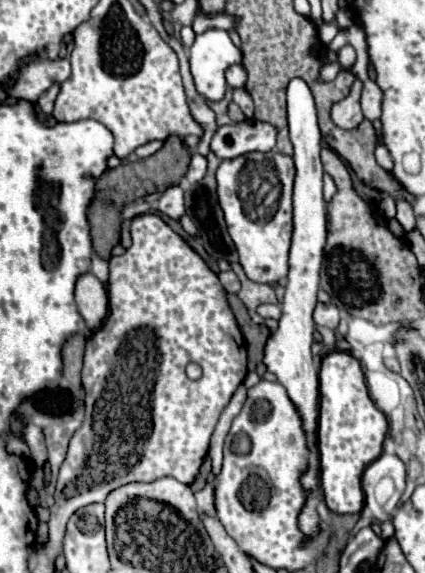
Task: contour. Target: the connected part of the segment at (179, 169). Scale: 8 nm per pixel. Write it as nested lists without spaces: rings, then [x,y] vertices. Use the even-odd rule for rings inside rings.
[[[169,136],[169,140],[165,140],[163,148],[159,152],[155,152],[149,158],[143,160],[133,160],[133,162],[125,162],[117,168],[107,170],[99,182],[97,182],[97,196],[91,202],[89,208],[89,222],[91,222],[91,236],[93,236],[93,248],[101,258],[109,258],[109,252],[113,246],[119,244],[119,220],[121,220],[121,208],[141,196],[145,196],[147,192],[163,192],[167,186],[171,184],[179,184],[181,178],[187,172],[187,166],[191,162],[191,152],[189,148],[181,142],[181,138],[173,138]]]

